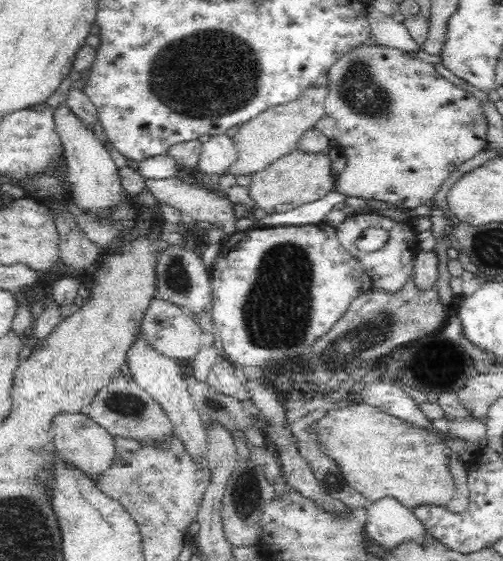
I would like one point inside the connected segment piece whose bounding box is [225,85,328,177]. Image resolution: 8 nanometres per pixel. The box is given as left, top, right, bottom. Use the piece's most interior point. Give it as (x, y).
(272, 134)

